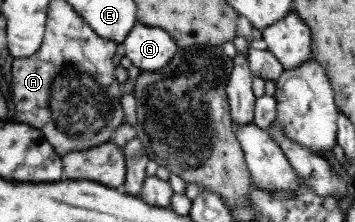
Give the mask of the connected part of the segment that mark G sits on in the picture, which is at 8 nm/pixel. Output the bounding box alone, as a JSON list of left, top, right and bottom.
[124,23,177,73]

